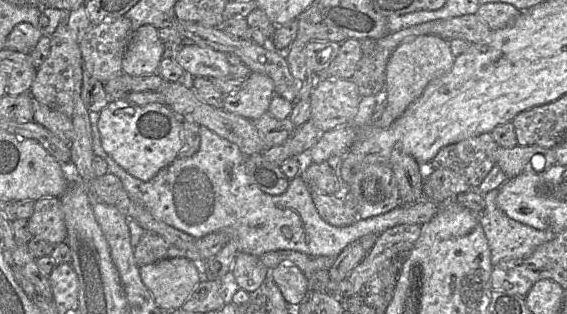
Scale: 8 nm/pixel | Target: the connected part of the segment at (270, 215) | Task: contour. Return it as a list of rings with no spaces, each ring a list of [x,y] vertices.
[[[89,111],[92,148],[95,156],[105,160],[108,172],[117,176],[131,200],[139,202],[151,215],[195,239],[215,231],[224,231],[236,242],[238,252],[260,257],[266,252],[293,250],[310,257],[337,258],[345,247],[367,234],[381,234],[400,224],[424,224],[431,220],[441,205],[423,197],[410,206],[395,209],[355,223],[337,227],[327,223],[318,213],[312,193],[300,175],[289,183],[282,195],[264,193],[249,175],[245,155],[239,147],[205,126],[199,127],[200,148],[191,157],[177,157],[150,181],[130,175],[109,156],[101,145],[98,130],[99,113]]]

